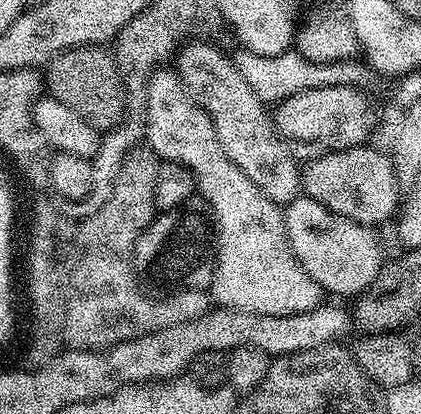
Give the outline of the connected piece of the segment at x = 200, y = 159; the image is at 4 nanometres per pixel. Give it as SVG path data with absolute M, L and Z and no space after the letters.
M160 67L151 76L147 85L147 120L145 122L146 144L163 161L172 161L193 171L198 196L209 203L217 226L217 252L215 255L215 274L211 280L209 296L218 308L236 309L253 315L301 315L305 311L313 311L324 304L325 294L321 286L301 267L297 255L293 255L293 247L287 234L287 218L284 210L273 203L225 155L221 143L217 139L217 131L213 131L213 123L209 115L195 101L195 96L187 90L187 85L179 78L178 72L171 67Z

